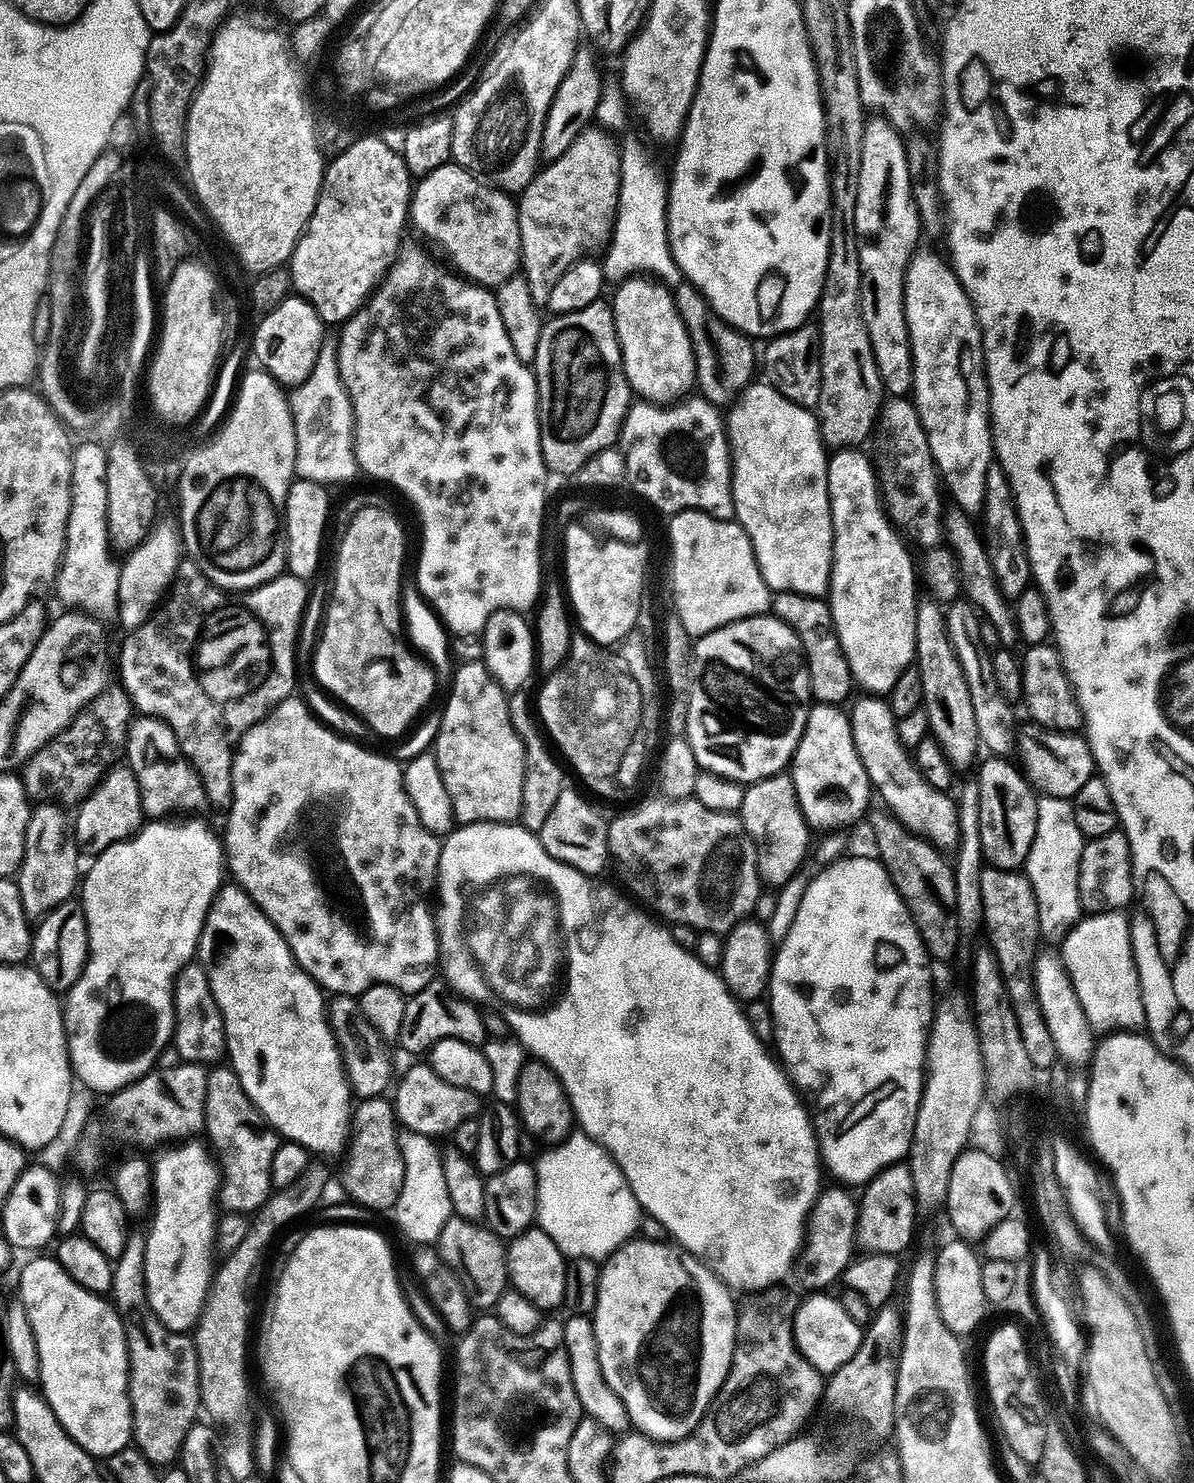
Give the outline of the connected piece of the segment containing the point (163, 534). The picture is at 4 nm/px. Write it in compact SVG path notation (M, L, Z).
M153 523L148 536L127 553L128 556L120 564L120 581L118 582L118 594L116 606L118 609L118 621L124 630L131 630L142 626L149 616L156 611L163 601L167 591L172 586L172 580L182 559L182 541L175 523Z

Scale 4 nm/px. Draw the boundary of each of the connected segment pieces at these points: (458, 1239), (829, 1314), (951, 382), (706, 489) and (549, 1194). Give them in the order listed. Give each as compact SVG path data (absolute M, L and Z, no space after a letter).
M453 1214L446 1222L446 1226L442 1226L438 1251L443 1267L451 1270L468 1292L473 1309L495 1309L498 1298L510 1284L505 1241L483 1223L464 1220Z
M808 1294L799 1301L796 1317L792 1319L792 1333L796 1348L821 1374L837 1372L858 1350L864 1337L864 1328L854 1322L835 1295Z
M918 250L910 258L904 279L906 326L912 347L912 391L926 438L930 442L932 461L951 503L969 518L984 511L986 470L994 462L992 422L988 414L988 376L984 373L984 347L976 311L960 285L960 279L947 263L942 264L932 252Z
M692 394L667 406L651 402L633 403L624 415L618 447L624 456L627 487L632 487L646 503L653 504L658 511L675 514L694 510L705 512L719 520L735 517L732 501L732 453L728 443L726 420L721 409L701 395Z
M579 1130L573 1131L571 1134L564 1137L558 1144L545 1147L545 1152L541 1154L537 1160L534 1160L536 1171L536 1215L535 1223L541 1228L544 1233L553 1240L558 1246L558 1250L565 1258L576 1257L578 1259L590 1259L597 1262L603 1262L608 1259L612 1253L619 1250L629 1240L637 1235L640 1227L640 1217L642 1209L640 1203L634 1198L634 1194L630 1190L630 1186L626 1182L626 1178L622 1174L622 1170L612 1160L612 1155L609 1154L597 1140L591 1140L586 1133Z

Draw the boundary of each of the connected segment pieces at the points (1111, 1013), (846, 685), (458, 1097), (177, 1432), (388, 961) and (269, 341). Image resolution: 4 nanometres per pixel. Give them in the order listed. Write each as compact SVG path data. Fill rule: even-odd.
M1123 911L1085 915L1065 934L1058 948L1070 974L1074 994L1078 994L1078 1002L1082 1002L1090 1026L1100 1034L1145 1027L1142 990L1132 953L1134 937L1124 915Z
M778 592L773 595L770 612L782 622L786 622L786 626L790 626L794 634L798 634L798 642L804 647L804 661L808 664L813 701L843 705L843 700L847 701L853 695L854 681L850 666L846 662L846 654L838 642L836 623L827 599L793 592Z
M419 1062L412 1069L407 1070L401 1075L394 1084L394 1107L396 1109L396 1119L407 1131L417 1132L423 1136L433 1138L447 1137L462 1122L473 1119L481 1111L481 1097L475 1096L470 1090L462 1090L462 1086L450 1086L450 1082L446 1082L442 1078L438 1078L438 1074L434 1074L434 1070L426 1062Z
M129 1231L126 1246L112 1265L110 1300L124 1324L124 1336L128 1339L132 1440L150 1463L168 1466L179 1457L182 1442L197 1419L196 1411L201 1411L200 1375L193 1337L169 1330L148 1304L144 1281L144 1237L143 1231Z
M300 698L283 700L277 708L263 716L240 740L232 763L232 807L227 809L228 825L222 831L222 843L226 857L226 868L231 879L260 907L262 914L282 934L286 946L294 958L310 974L310 978L328 994L359 997L375 984L389 984L400 992L411 994L422 990L434 979L438 968L440 940L436 936L434 908L428 905L428 895L433 895L438 884L436 871L440 865L441 837L436 836L418 818L418 810L410 802L404 789L404 769L401 761L367 752L362 743L345 738L321 723L308 705Z
M289 294L280 304L273 309L265 311L259 318L260 325L256 328L256 333L252 336L252 348L256 351L256 360L261 369L269 372L281 386L295 386L302 383L314 370L314 362L318 362L318 350L323 346L326 339L326 325L320 319L320 315L306 302L299 294Z

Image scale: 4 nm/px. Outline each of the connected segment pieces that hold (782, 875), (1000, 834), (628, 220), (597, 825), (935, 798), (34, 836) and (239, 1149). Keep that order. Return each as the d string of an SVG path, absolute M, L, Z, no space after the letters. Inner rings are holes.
M787 771L776 772L773 776L747 785L738 815L740 821L744 823L746 834L756 847L758 874L765 885L785 884L795 872L805 867L804 855L810 852L810 844L808 848L810 829L800 809L794 782Z
M989 755L988 760L981 759L980 773L975 773L980 795L980 837L984 859L993 868L1011 868L1020 870L1025 867L1030 844L1034 839L1037 825L1038 796L1028 777L1009 759Z
M632 152L623 153L620 170L616 225L612 228L612 238L606 245L602 259L605 281L619 282L647 274L675 290L682 284L682 277L668 241L668 189L665 181L660 181L648 169L647 162Z
M571 786L564 787L562 794L558 794L558 802L554 802L554 810L550 810L546 822L542 822L542 830L538 835L546 854L586 876L596 878L610 864L608 820L600 817L595 806L591 804L593 801L583 791L580 792L575 792Z
M860 694L851 701L848 721L854 734L858 758L868 775L875 795L884 799L883 807L909 829L940 850L955 849L958 836L956 801L948 792L939 792L922 778L913 753L898 738L896 722L887 699L876 694Z
M48 803L52 804L40 804L32 808L30 818L26 822L24 857L14 880L20 892L24 912L30 918L45 916L62 902L73 899L82 876L81 853L78 851L73 821L69 813L67 816L63 812L65 809L59 803Z
M220 1066L208 1068L203 1131L208 1132L209 1138L212 1139L213 1145L211 1144L211 1147L214 1149L214 1156L222 1173L218 1200L227 1211L252 1214L267 1202L274 1191L272 1175L270 1174L270 1162L274 1162L274 1154L282 1140L276 1129L268 1127L267 1120L254 1106L254 1102L246 1094L246 1090L242 1090L242 1082L238 1082L238 1074L234 1069L231 1066L216 1067Z

